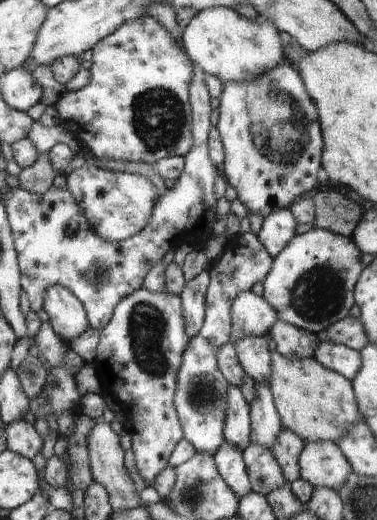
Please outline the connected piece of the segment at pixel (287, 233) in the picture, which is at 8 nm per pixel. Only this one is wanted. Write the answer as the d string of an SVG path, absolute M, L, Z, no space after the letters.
M275 209L264 217L262 227L256 235L267 253L274 258L295 237L297 225L290 209Z

